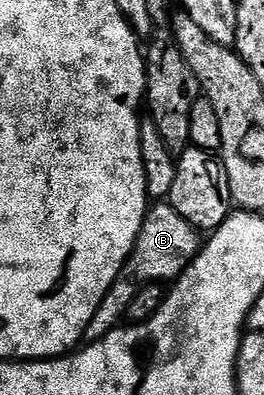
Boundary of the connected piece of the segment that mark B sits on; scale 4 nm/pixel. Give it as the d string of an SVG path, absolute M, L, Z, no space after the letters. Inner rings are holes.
M153 203L145 210L143 227L139 227L137 242L133 248L133 254L129 257L128 268L133 269L133 277L122 275L116 283L107 291L103 303L99 303L99 311L91 319L84 335L86 342L92 343L103 339L118 328L126 320L131 299L135 299L139 283L172 283L180 277L181 272L197 258L201 252L203 237L194 229L179 211L175 211L167 203ZM122 320L122 321L121 321Z

